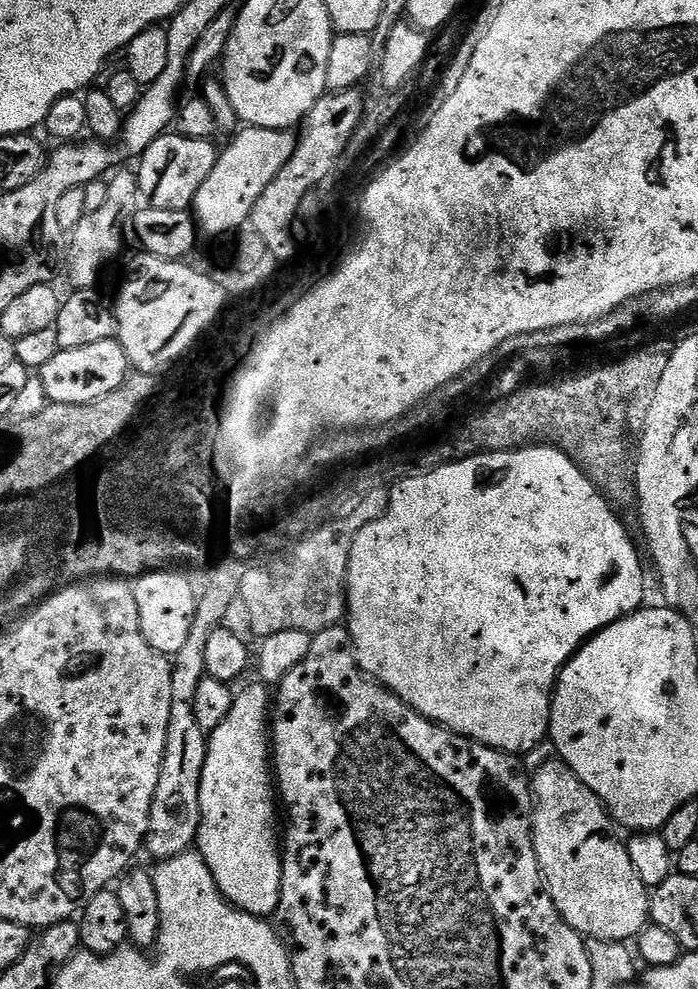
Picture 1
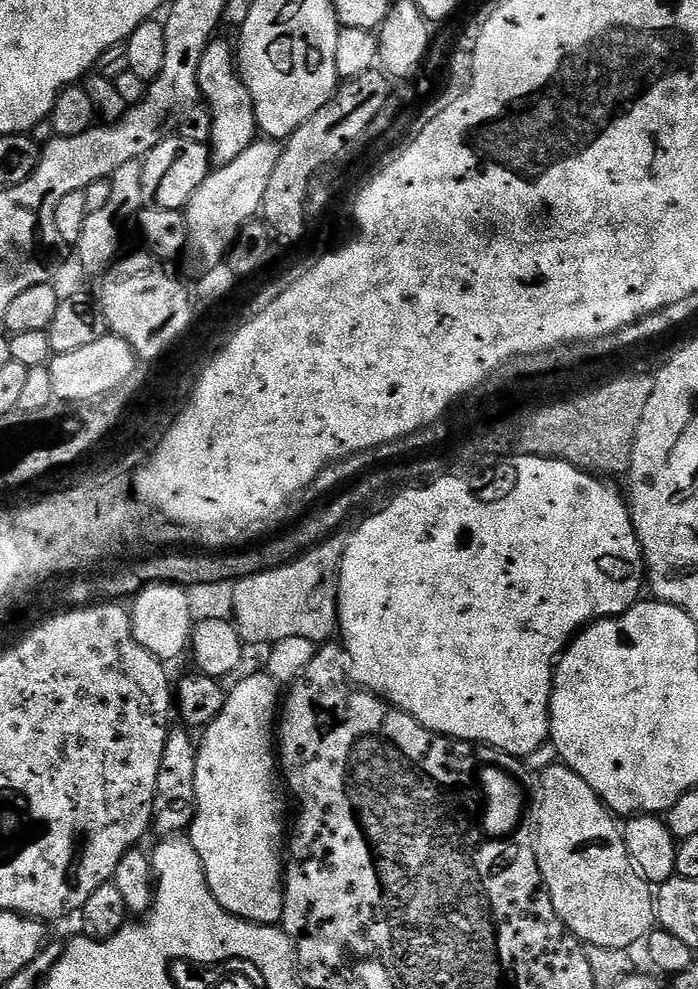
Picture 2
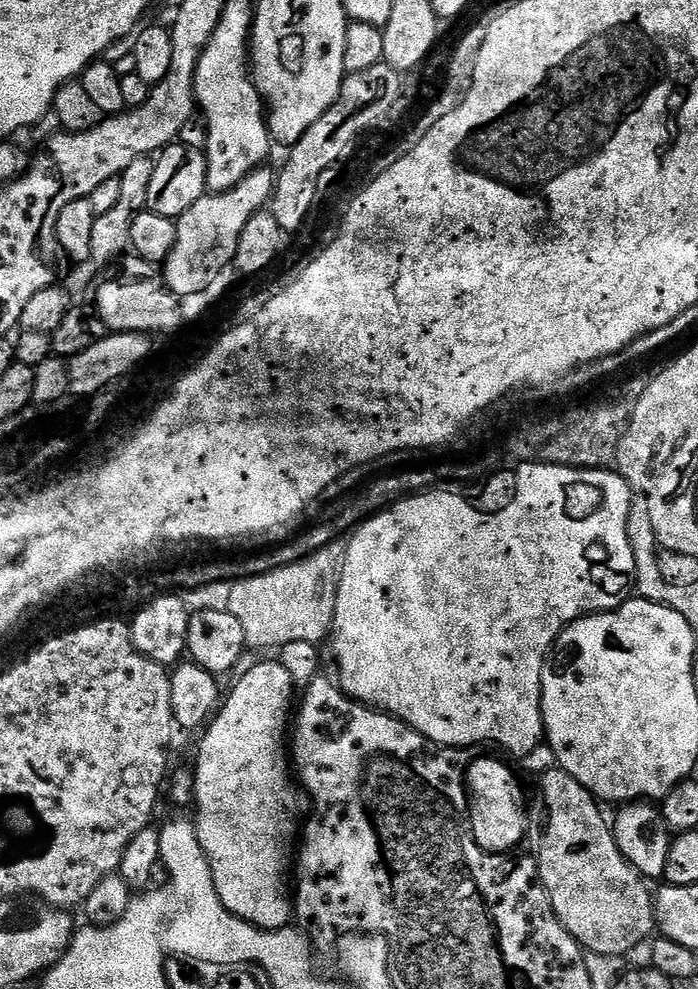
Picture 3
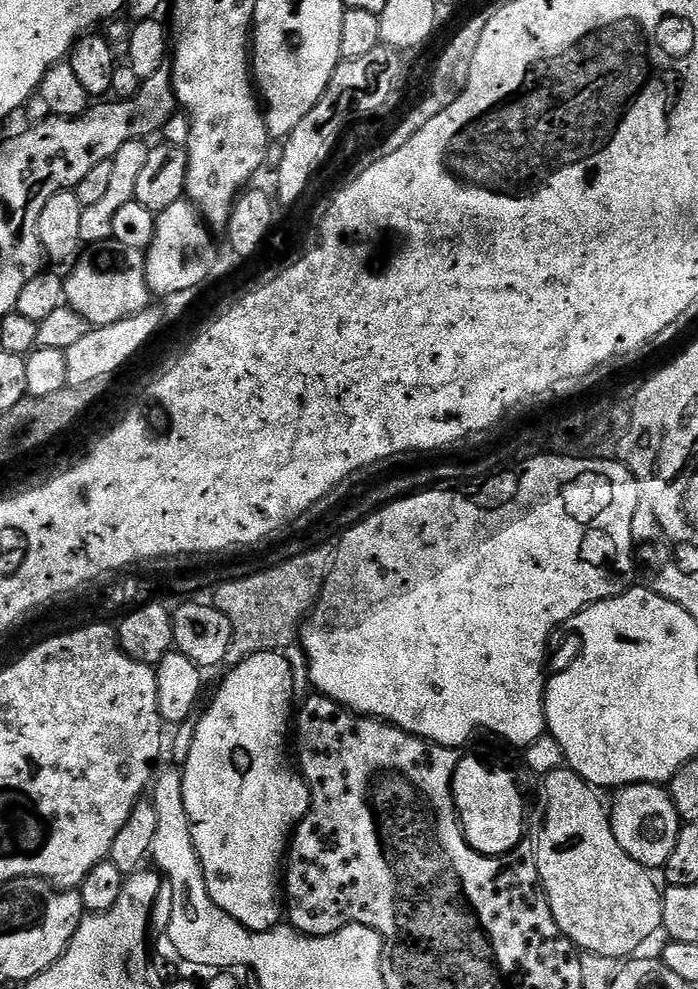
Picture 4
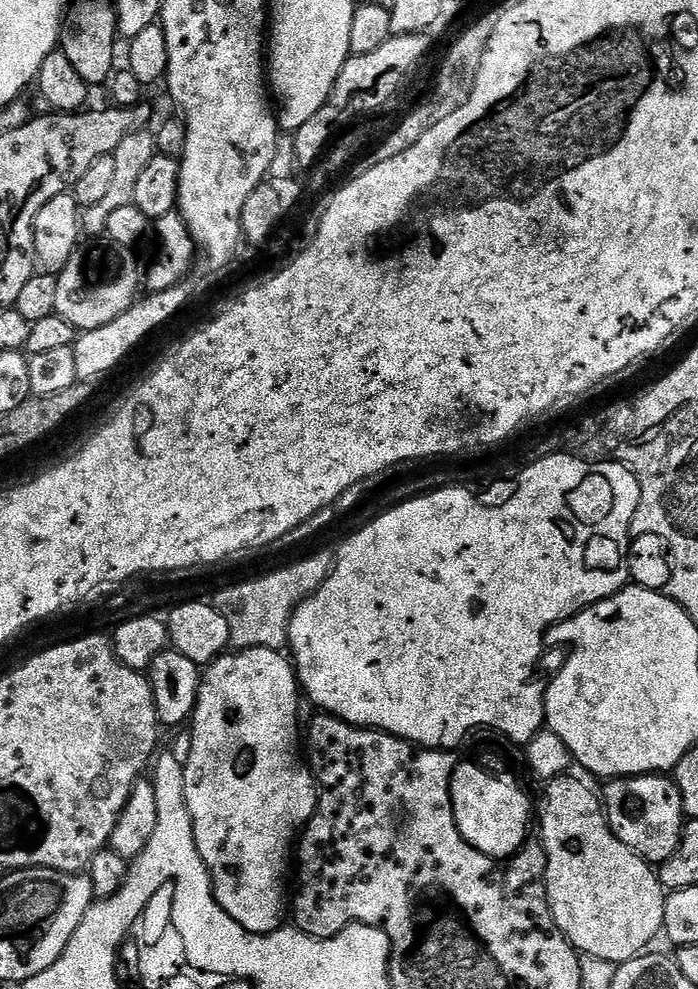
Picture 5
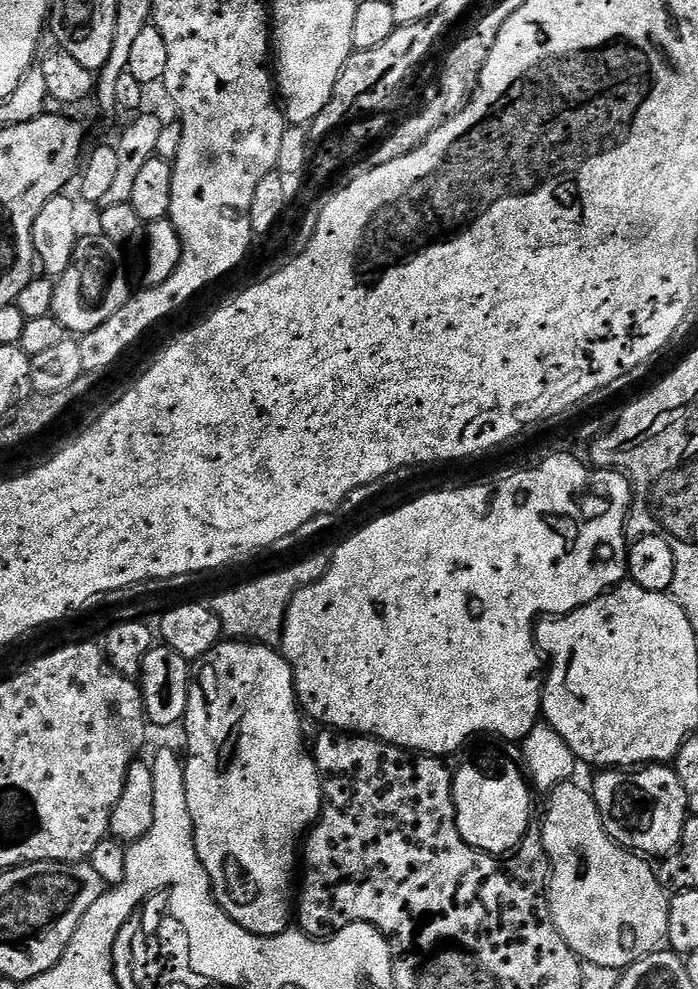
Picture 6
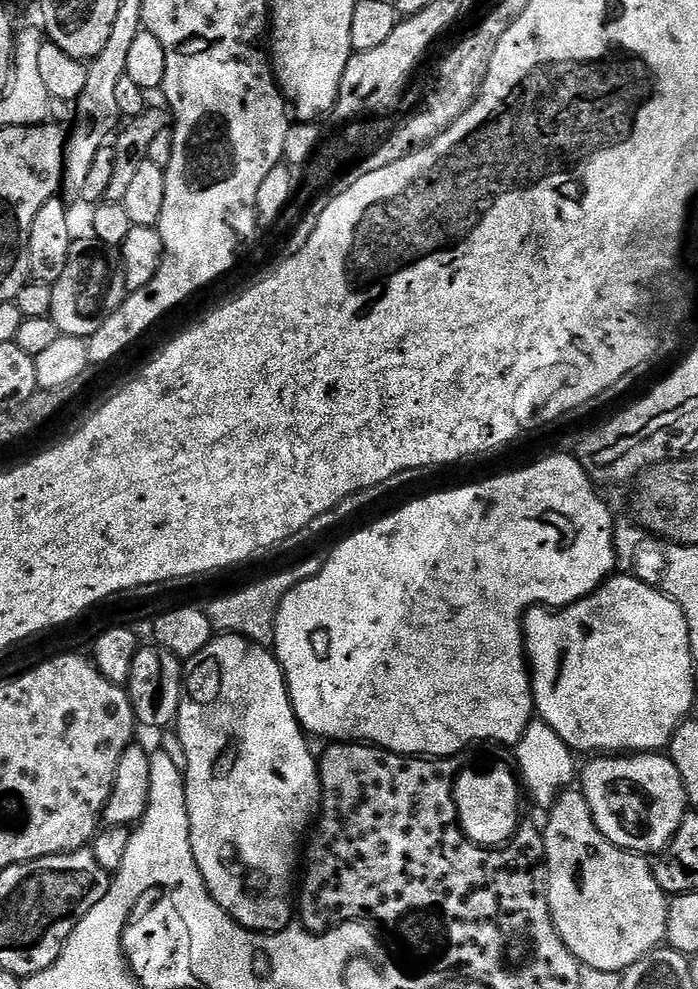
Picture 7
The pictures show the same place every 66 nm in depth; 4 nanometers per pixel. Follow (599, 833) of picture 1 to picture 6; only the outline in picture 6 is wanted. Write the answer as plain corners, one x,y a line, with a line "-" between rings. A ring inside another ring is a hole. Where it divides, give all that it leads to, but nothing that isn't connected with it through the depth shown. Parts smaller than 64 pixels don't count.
576,783
560,784
547,793
548,809
542,812
544,849
550,869
548,905
562,938
566,938
581,961
623,970
665,943
670,896
660,884
657,869
653,865
651,868
643,855
624,848
605,832
604,820
591,791

